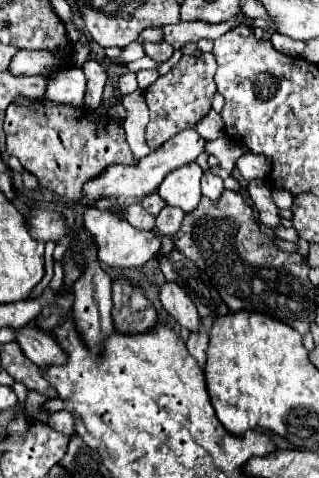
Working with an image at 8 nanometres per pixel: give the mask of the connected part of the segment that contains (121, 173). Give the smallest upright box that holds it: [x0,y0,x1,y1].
[83,128,205,206]

